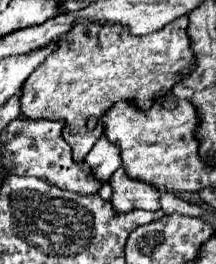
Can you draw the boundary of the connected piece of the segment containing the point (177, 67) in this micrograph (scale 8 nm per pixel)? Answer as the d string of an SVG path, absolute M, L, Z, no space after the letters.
M181 16L169 24L165 24L161 30L151 32L147 36L131 36L125 28L113 26L105 34L97 38L75 38L75 42L69 46L65 40L59 40L59 48L47 56L47 60L25 80L23 90L21 90L21 118L25 120L39 120L39 118L51 118L51 120L63 120L63 138L67 144L73 148L73 160L81 162L87 152L93 148L97 138L103 132L101 116L111 108L111 104L119 100L129 100L137 108L147 110L161 94L173 88L177 82L177 74L191 72L193 66L193 52L189 48L189 38L187 38L187 16Z

